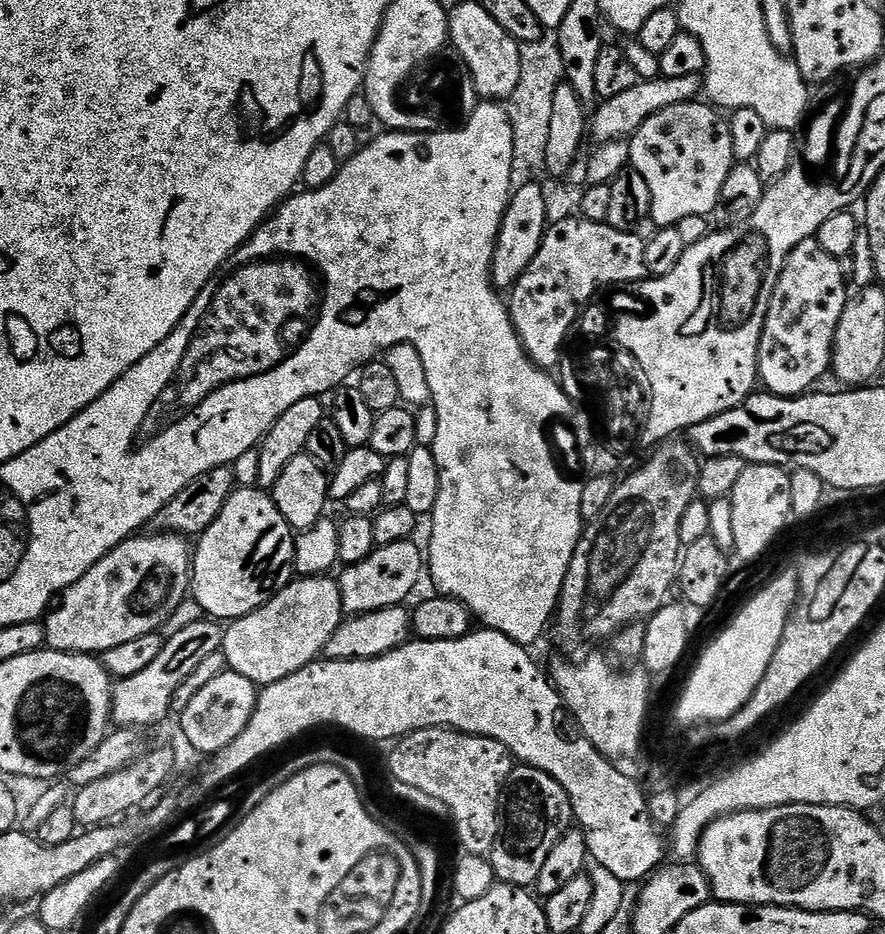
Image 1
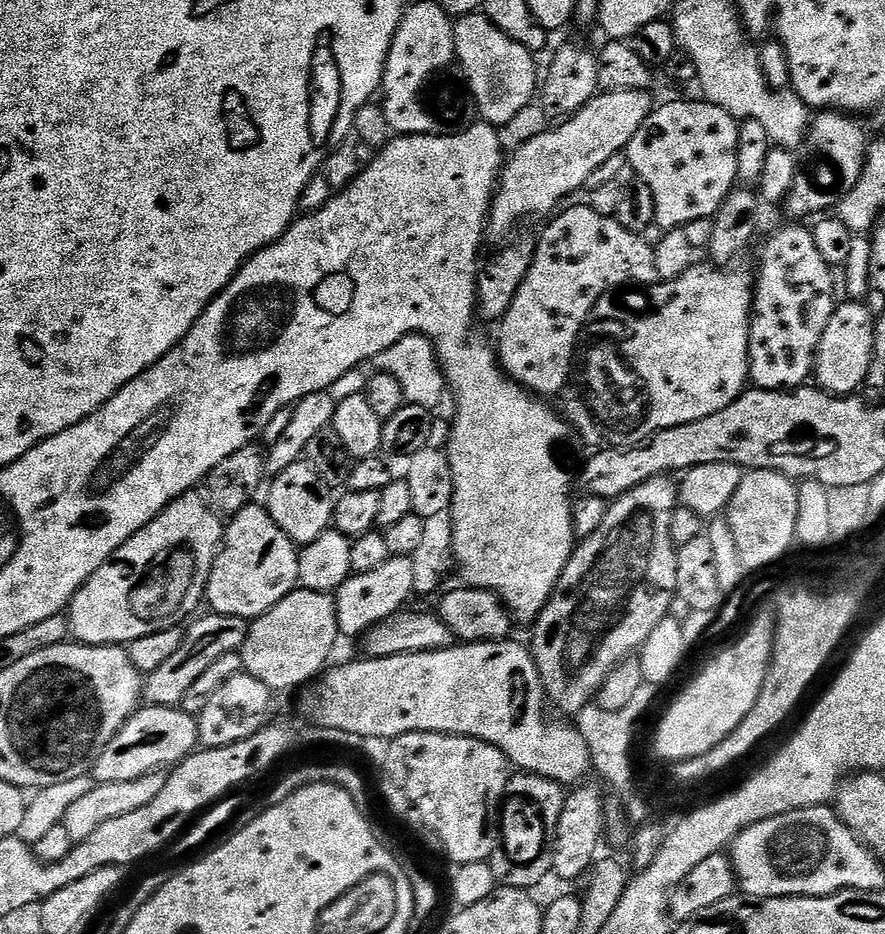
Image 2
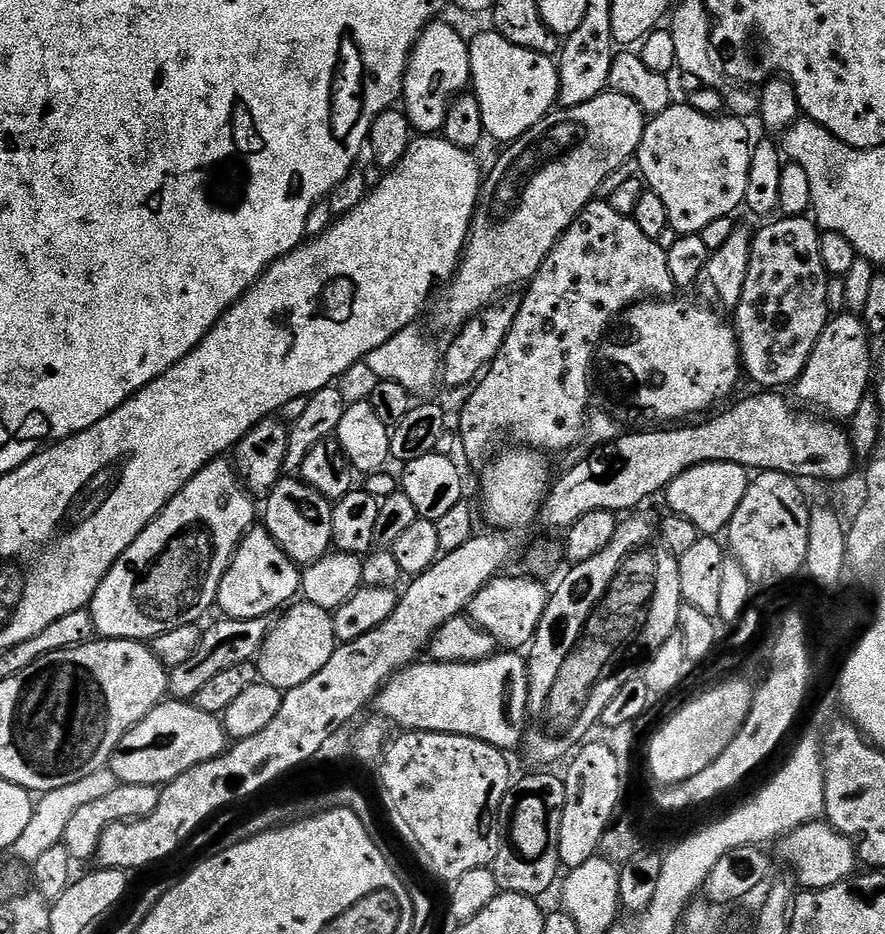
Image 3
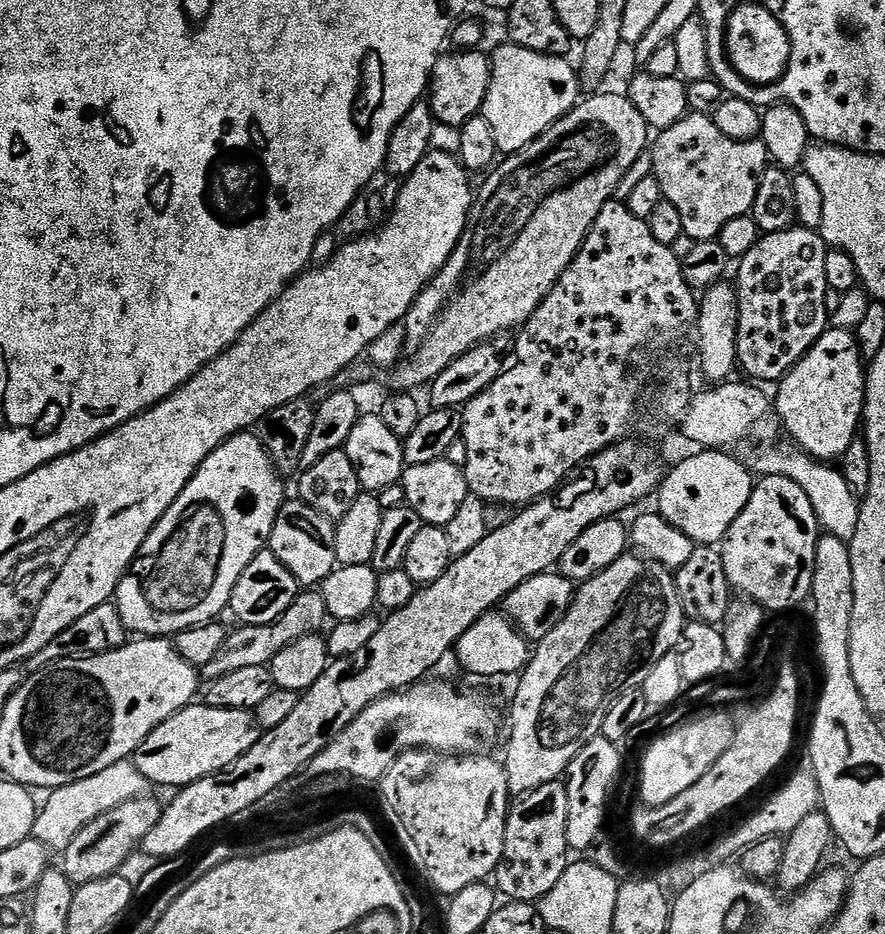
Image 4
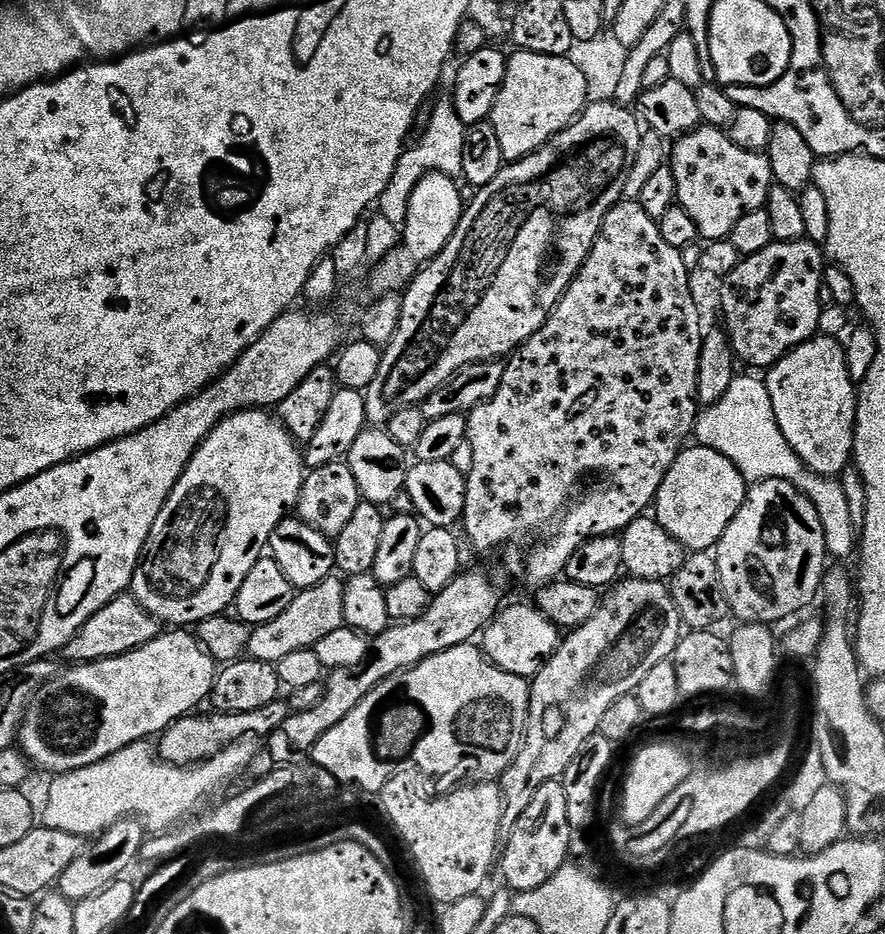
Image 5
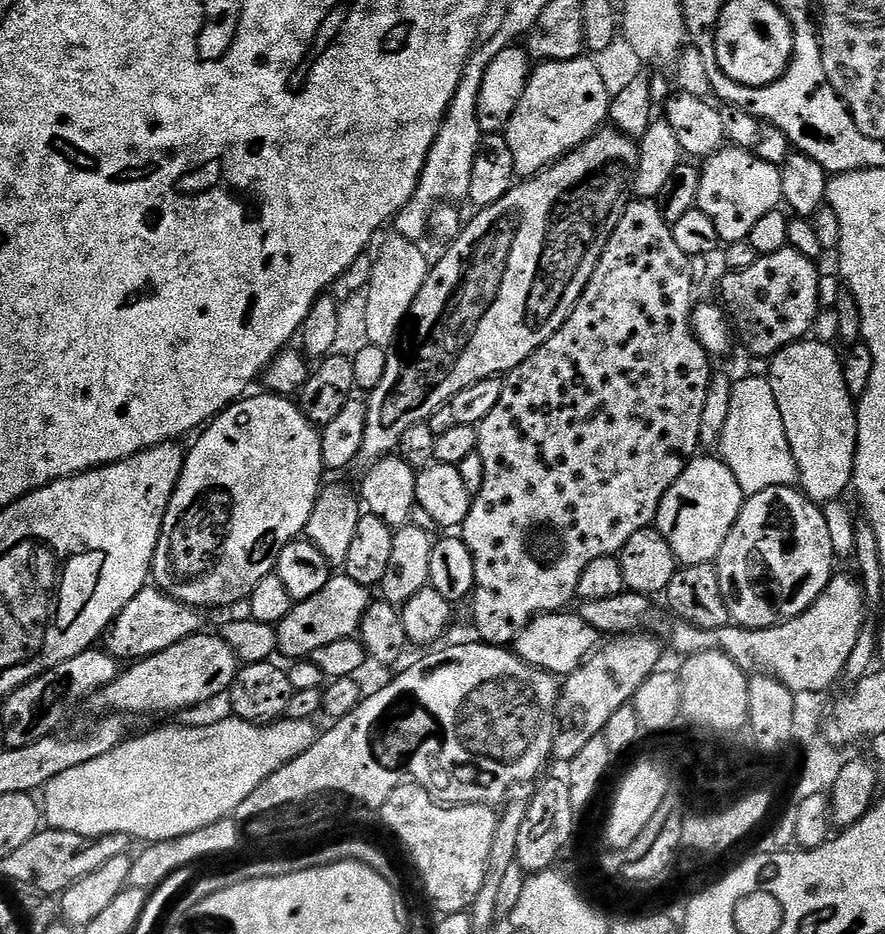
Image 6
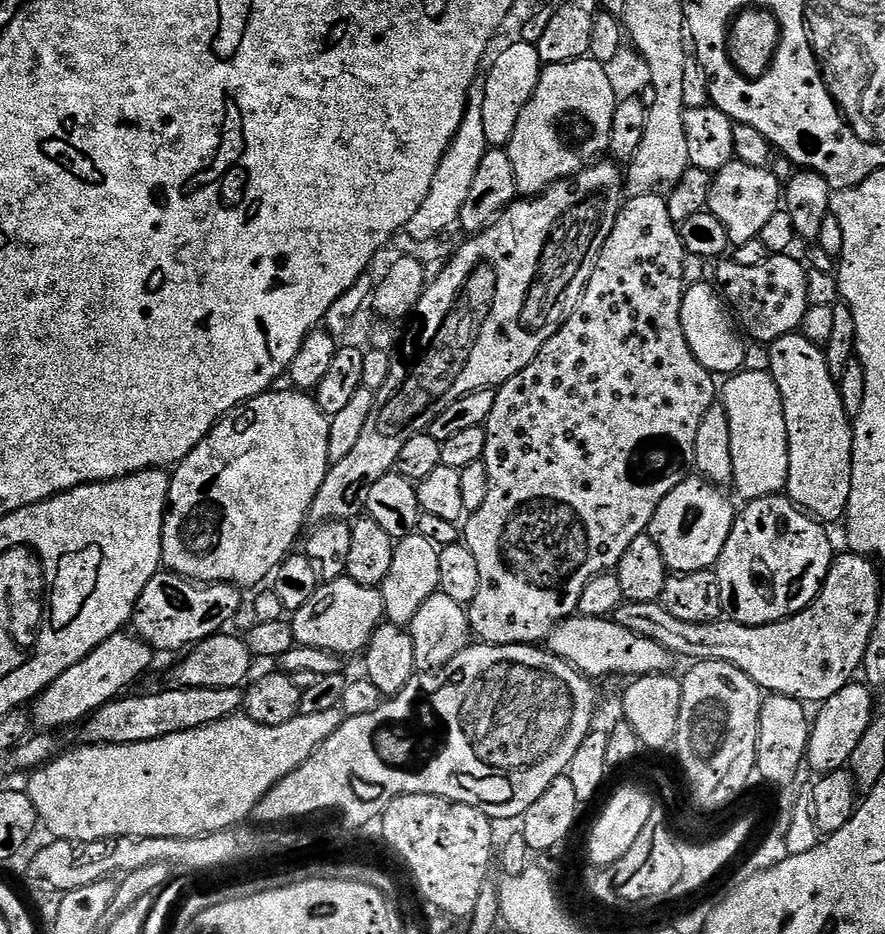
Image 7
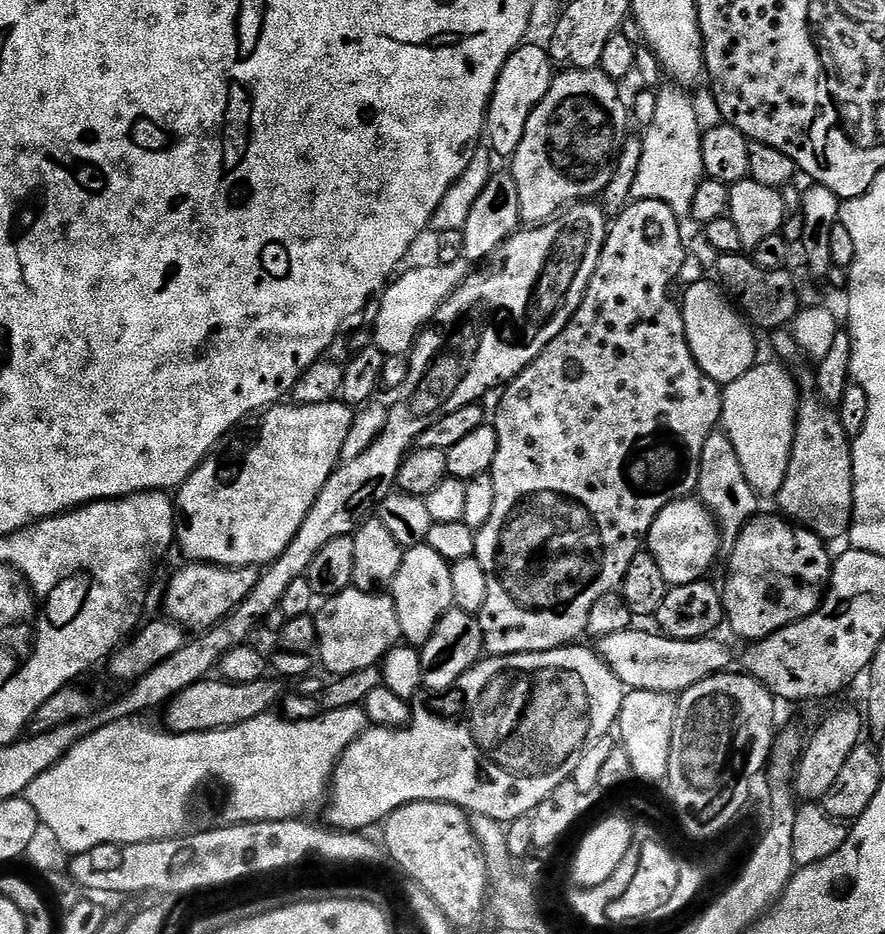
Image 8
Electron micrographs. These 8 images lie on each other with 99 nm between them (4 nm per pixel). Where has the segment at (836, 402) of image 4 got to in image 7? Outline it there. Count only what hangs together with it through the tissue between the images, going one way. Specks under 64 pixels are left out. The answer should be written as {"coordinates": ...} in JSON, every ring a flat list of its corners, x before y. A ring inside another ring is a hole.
{"coordinates":[[799,331,778,338,767,345,768,368,776,383,775,395,782,398,782,410,786,414,788,435,788,482,786,495,797,508,803,508,809,516,832,526,835,520,843,521,850,502,852,485,852,430,853,421,842,406,842,394,836,379,830,374,830,366,824,357,823,347,815,340,807,340]]}

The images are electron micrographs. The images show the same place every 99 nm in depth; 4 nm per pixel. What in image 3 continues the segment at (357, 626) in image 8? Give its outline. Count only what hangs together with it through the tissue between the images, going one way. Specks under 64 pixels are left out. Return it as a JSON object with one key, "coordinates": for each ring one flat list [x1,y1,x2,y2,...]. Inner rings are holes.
{"coordinates":[[220,618,217,624,203,629,198,646,182,666,171,669,168,673,168,690,175,699,185,702,191,701,210,682,210,678,221,670,228,670,230,666,247,664,255,661,260,647,264,645,264,639,268,636,270,624,265,618,254,618,253,620,229,620]]}

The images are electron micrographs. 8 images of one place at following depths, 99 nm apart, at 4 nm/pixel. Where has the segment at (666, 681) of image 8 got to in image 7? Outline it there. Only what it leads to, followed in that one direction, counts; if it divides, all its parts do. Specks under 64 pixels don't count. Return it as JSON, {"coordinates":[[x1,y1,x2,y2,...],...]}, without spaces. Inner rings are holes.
{"coordinates":[[602,616,568,617,551,634,546,641,547,651,562,658,570,666,580,671,581,676,653,676,656,673,668,674,673,671,674,657,671,652,658,646,658,642,650,642,650,638,642,638,630,630,626,630,615,619]]}

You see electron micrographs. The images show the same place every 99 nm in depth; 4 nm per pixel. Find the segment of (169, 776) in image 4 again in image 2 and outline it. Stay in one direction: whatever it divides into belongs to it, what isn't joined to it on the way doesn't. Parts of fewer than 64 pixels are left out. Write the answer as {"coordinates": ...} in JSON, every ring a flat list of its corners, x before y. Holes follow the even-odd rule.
{"coordinates":[[144,706,110,738,106,750,98,754,90,775,96,784,134,782,134,778,142,778,142,774,171,769,197,751,199,744,195,716,181,712,176,706]]}

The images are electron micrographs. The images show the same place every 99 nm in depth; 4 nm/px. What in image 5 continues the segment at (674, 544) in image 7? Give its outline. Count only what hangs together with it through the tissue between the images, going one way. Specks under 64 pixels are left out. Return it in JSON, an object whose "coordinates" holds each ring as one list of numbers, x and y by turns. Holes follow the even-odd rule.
{"coordinates":[[699,446,685,447,678,454,674,466,666,474,654,501,654,518,689,553,706,552,715,549,716,544,726,534,726,526,738,514,746,498,749,485,730,462,718,450]]}

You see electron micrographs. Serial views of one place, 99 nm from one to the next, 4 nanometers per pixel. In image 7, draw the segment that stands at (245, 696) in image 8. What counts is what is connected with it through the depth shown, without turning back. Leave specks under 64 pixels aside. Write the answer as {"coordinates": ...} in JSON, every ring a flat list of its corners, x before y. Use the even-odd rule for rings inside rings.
{"coordinates":[[173,686,165,692,148,692,145,696,125,694,93,712,83,725,84,736,89,745,94,744,137,744,154,742,170,734,182,734,195,728,217,724,241,711,244,693,240,688,210,690,209,688,181,688]]}

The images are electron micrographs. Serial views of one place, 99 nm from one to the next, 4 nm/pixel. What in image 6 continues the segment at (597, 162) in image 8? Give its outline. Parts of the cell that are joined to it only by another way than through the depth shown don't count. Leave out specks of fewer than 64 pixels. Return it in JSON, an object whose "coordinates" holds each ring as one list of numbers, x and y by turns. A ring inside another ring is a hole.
{"coordinates":[[595,59,537,63,531,69,520,101,502,133,508,139,510,154,514,156,517,177,527,178,544,171,605,127,609,103,610,97,602,86]]}

